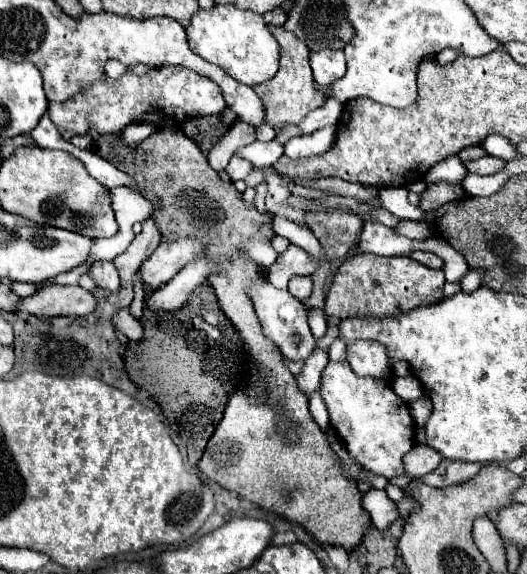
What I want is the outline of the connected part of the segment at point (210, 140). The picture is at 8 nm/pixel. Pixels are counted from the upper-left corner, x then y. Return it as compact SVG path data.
M221 114L217 116L209 116L209 118L199 118L199 120L189 120L181 126L181 132L189 138L193 138L193 142L201 148L201 152L207 156L211 152L211 148L223 138L223 134L227 134L227 130L231 128L231 124L225 124L221 120Z

